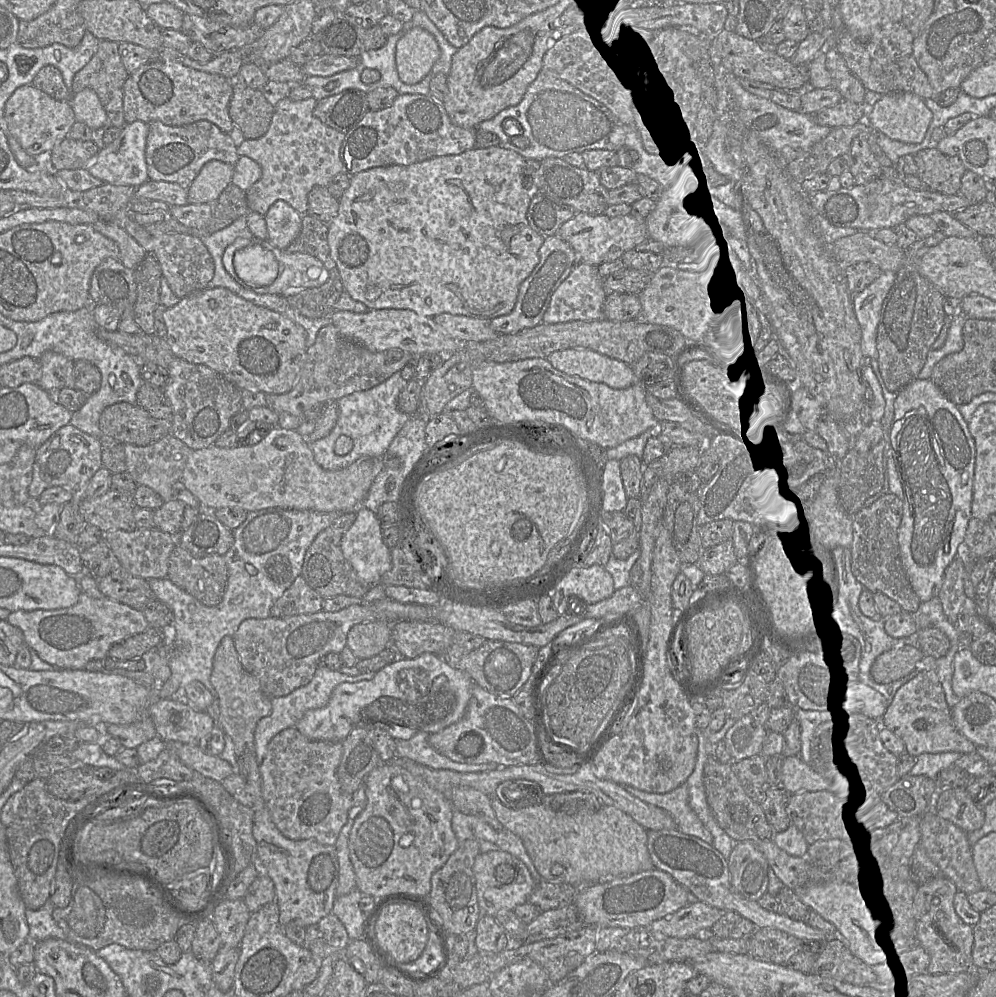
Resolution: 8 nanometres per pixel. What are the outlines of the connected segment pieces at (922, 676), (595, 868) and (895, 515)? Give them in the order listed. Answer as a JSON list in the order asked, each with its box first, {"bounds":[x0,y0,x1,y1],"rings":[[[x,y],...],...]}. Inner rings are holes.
[{"bounds":[881,670,976,757],"rings":[[[935,670],[918,673],[896,691],[883,715],[881,725],[900,738],[906,752],[913,757],[923,753],[976,752],[976,746],[957,730]],[[918,720],[925,721],[923,730],[915,727]]]},{"bounds":[489,794,655,889],"rings":[[[544,794],[540,802],[523,808],[505,806],[497,796],[489,796],[497,819],[504,828],[521,838],[537,872],[543,880],[567,883],[577,889],[655,868],[647,848],[647,830],[620,809],[603,805],[593,814],[567,814],[551,808],[551,797]]]},{"bounds":[850,493,920,613],"rings":[[[887,493],[872,505],[853,515],[853,540],[850,546],[854,574],[872,593],[882,592],[899,604],[902,610],[915,613],[920,600],[914,592],[902,564],[898,543],[898,529],[904,510],[903,501]]]}]

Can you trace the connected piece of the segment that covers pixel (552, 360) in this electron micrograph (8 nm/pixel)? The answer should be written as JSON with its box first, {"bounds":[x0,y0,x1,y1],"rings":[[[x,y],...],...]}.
{"bounds":[547,348,635,389],"rings":[[[568,348],[551,353],[547,360],[557,370],[582,379],[625,389],[635,382],[628,364],[586,348]]]}

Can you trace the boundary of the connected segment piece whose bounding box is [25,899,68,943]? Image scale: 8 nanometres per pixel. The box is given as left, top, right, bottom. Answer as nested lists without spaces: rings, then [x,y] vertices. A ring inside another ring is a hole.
[[[49,899],[41,909],[26,909],[25,917],[29,927],[29,941],[36,943],[49,938],[68,940],[66,934],[51,916],[53,909],[54,906]]]

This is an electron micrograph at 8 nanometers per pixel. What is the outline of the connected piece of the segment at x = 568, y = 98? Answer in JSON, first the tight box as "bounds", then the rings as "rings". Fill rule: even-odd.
{"bounds":[478,70,685,187],"rings":[[[541,70],[537,78],[528,87],[523,99],[515,106],[507,107],[498,112],[493,118],[485,120],[478,125],[478,129],[492,132],[499,138],[499,146],[508,150],[512,150],[525,159],[532,159],[541,161],[545,158],[556,157],[563,158],[565,155],[573,152],[582,153],[592,149],[606,149],[611,151],[618,151],[621,148],[634,149],[638,154],[638,159],[631,164],[631,169],[636,174],[642,174],[652,178],[660,187],[666,187],[667,181],[672,183],[679,182],[685,184],[682,179],[671,173],[667,173],[665,167],[659,160],[659,151],[652,151],[644,149],[638,139],[637,132],[633,124],[622,123],[600,102],[593,97],[585,94],[580,89],[571,85],[569,82],[559,78],[551,71]],[[506,119],[513,119],[516,121],[518,128],[521,128],[521,134],[509,136],[503,128],[503,123]],[[523,135],[530,144],[526,149],[521,149],[513,144],[512,137]]]}

